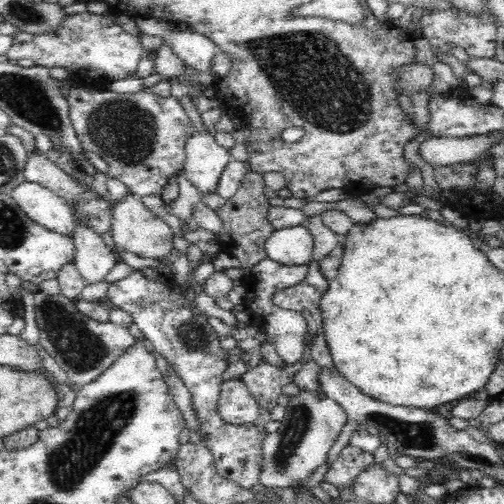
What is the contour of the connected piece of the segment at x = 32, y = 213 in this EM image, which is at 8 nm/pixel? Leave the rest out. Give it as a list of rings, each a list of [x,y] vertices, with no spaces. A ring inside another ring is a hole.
[[[25,181],[11,193],[30,220],[63,235],[74,232],[74,217],[68,204],[56,193],[34,182]]]

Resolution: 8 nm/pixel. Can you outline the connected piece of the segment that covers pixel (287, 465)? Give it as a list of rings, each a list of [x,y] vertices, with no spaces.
[[[301,390],[298,395],[289,397],[285,408],[285,417],[281,427],[274,433],[268,433],[262,442],[262,472],[258,480],[268,489],[295,487],[304,482],[317,466],[327,460],[328,450],[336,442],[342,426],[348,421],[346,411],[334,399],[323,391]]]

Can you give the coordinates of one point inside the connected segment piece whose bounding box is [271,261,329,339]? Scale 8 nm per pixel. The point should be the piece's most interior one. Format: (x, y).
(304, 297)

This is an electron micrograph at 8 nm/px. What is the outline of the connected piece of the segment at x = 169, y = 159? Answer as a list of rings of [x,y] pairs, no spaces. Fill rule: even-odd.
[[[76,85],[71,88],[66,98],[70,104],[70,121],[81,142],[88,152],[94,152],[108,164],[108,176],[124,183],[128,191],[136,198],[161,195],[161,191],[168,179],[176,172],[183,170],[185,165],[186,142],[194,134],[194,126],[186,115],[180,99],[156,97],[150,88],[143,88],[138,93],[117,94],[111,92],[104,85],[88,89],[85,85]]]

